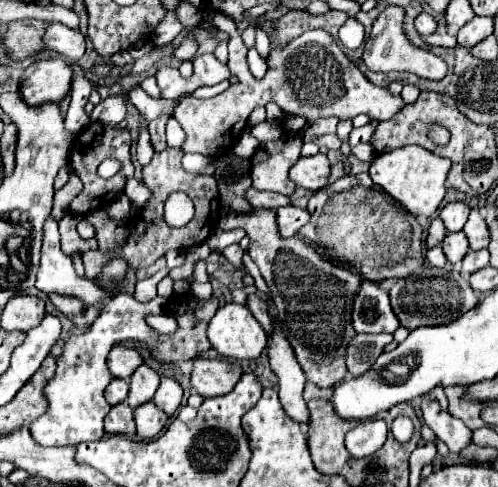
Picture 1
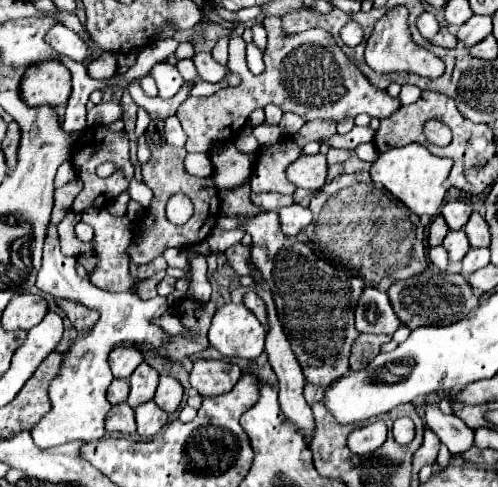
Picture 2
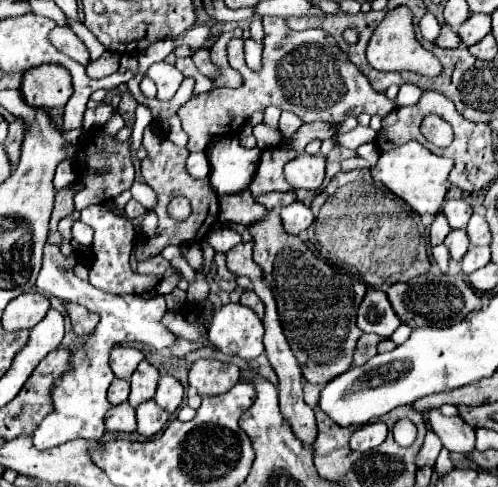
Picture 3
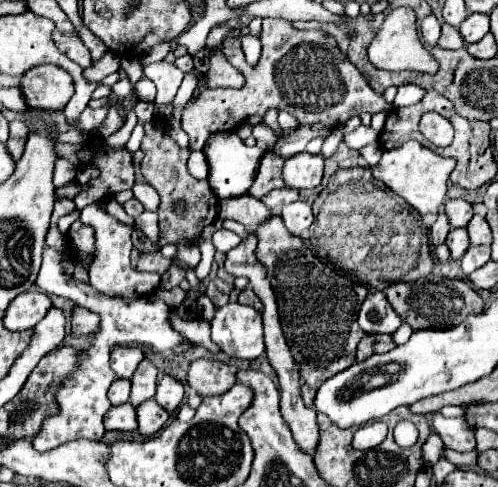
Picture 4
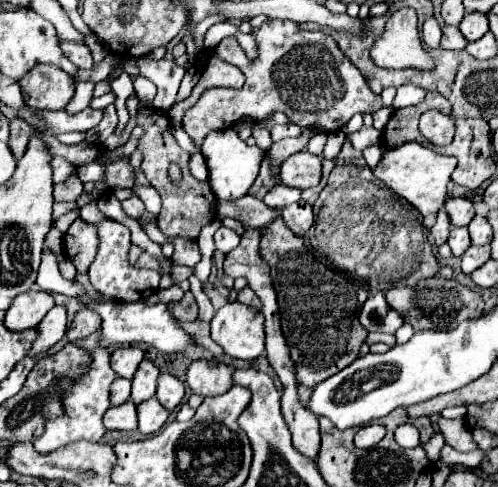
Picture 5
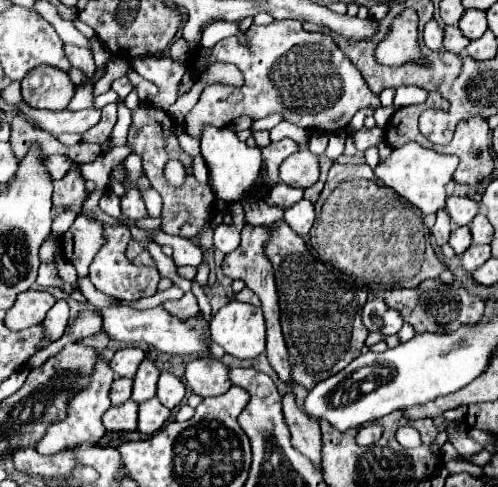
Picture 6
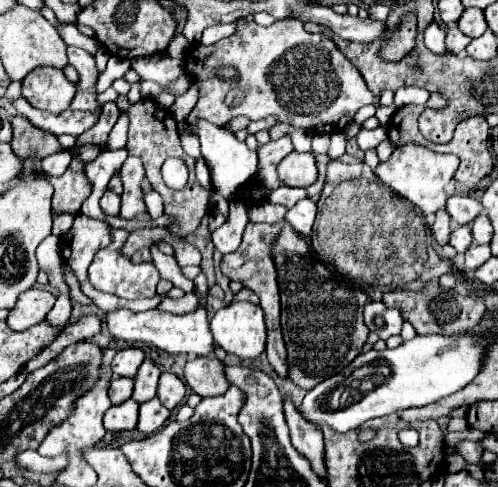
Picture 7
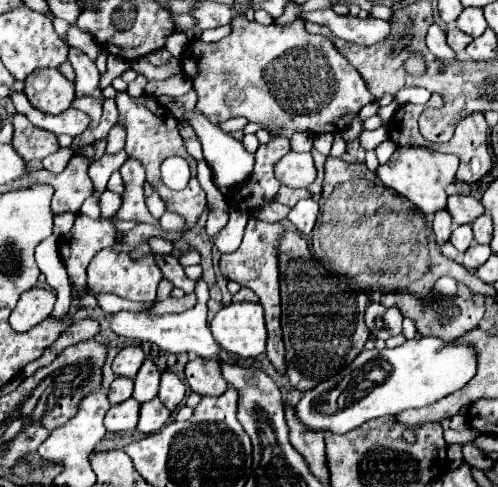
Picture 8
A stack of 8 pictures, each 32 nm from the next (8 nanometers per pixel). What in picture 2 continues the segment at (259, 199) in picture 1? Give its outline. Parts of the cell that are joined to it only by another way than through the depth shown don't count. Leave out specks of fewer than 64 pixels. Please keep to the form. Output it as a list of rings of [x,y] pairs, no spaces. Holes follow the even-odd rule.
[[[264,192],[264,194],[252,194],[252,202],[262,206],[264,210],[278,210],[282,206],[294,204],[294,198],[278,192]]]

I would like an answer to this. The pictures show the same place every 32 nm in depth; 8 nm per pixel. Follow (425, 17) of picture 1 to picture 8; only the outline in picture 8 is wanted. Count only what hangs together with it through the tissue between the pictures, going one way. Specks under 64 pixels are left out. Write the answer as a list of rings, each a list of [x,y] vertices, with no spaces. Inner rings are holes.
[[[432,24],[428,34],[426,34],[426,46],[428,50],[438,58],[438,60],[444,60],[444,62],[456,62],[458,56],[452,48],[448,48],[448,42],[446,42],[446,32],[438,26],[438,24]]]

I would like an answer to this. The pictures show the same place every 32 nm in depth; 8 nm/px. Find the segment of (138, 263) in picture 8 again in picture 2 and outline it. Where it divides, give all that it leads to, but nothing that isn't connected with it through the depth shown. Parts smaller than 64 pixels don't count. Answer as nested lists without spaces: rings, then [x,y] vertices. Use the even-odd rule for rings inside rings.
[[[88,208],[88,212],[82,212],[82,222],[94,228],[94,252],[98,256],[98,264],[90,274],[90,282],[94,286],[104,288],[108,292],[130,292],[130,290],[136,290],[140,282],[146,282],[146,280],[134,278],[128,268],[128,262],[130,262],[128,244],[132,242],[134,226],[126,216],[112,216],[106,208]]]

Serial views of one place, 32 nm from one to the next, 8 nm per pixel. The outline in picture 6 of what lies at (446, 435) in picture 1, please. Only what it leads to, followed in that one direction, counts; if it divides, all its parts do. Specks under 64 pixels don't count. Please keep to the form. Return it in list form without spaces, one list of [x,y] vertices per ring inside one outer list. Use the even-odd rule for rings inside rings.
[[[448,422],[448,436],[450,436],[452,446],[454,446],[454,448],[458,450],[458,454],[462,454],[462,456],[474,456],[476,452],[482,450],[482,446],[480,446],[478,442],[470,440],[464,430],[454,430],[454,428],[452,428],[452,422]]]

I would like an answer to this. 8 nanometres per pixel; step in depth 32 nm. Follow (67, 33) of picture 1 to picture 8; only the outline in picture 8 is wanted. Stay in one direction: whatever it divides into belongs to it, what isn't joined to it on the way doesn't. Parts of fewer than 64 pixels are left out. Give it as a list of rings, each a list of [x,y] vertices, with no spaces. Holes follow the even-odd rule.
[[[70,48],[68,60],[72,62],[72,68],[76,72],[76,96],[78,98],[94,98],[102,100],[102,88],[100,88],[100,72],[96,64],[78,48]]]

